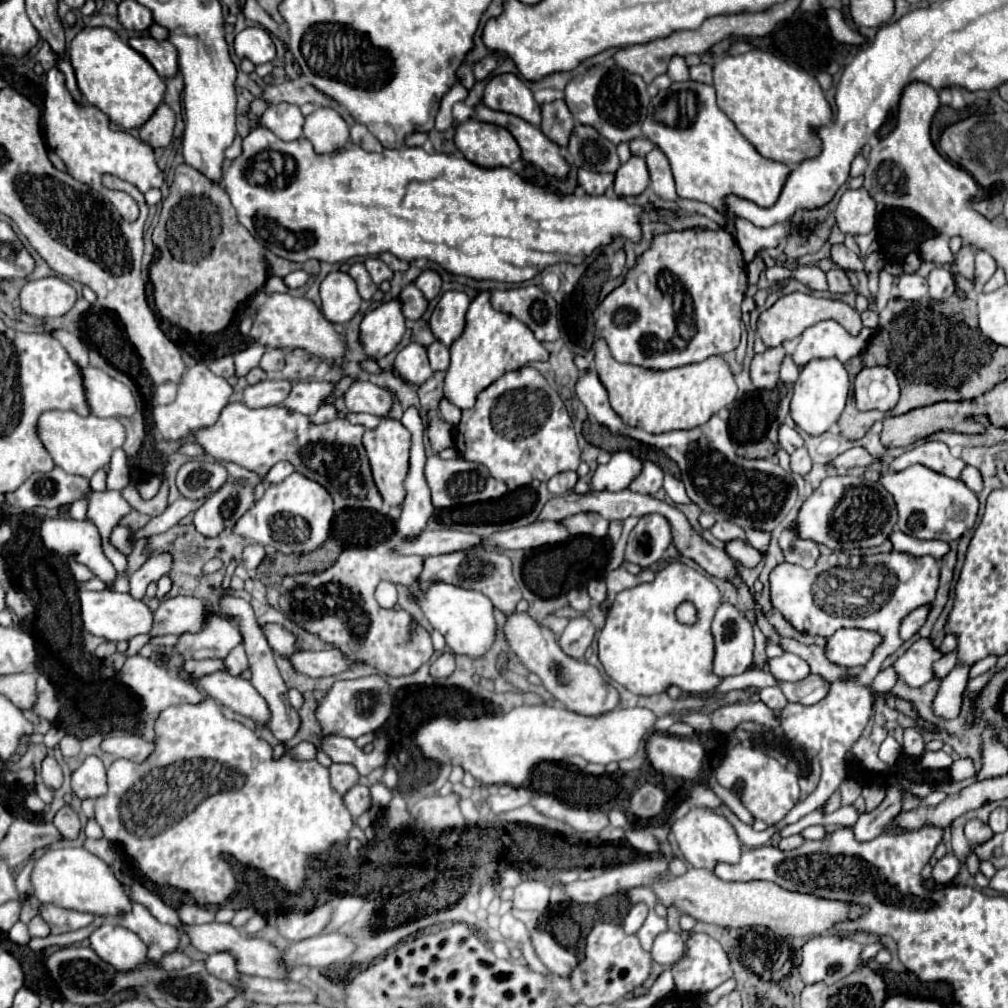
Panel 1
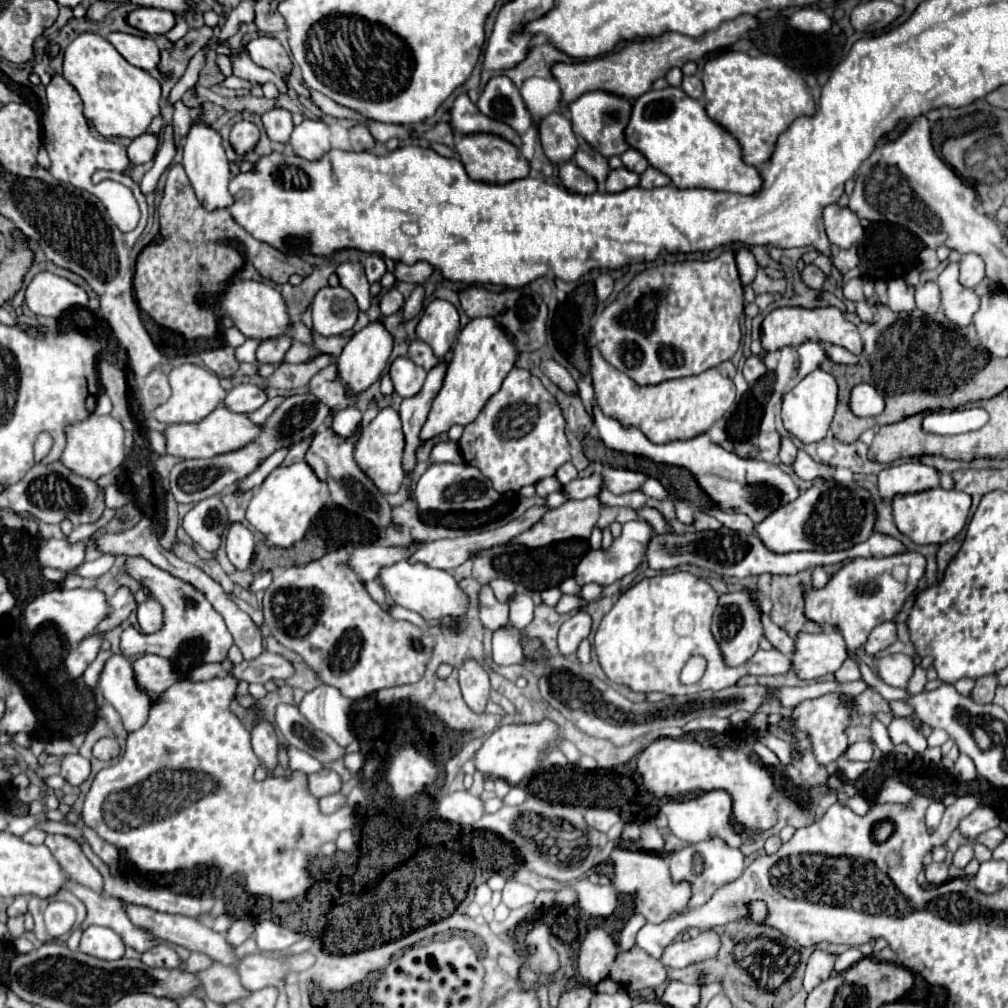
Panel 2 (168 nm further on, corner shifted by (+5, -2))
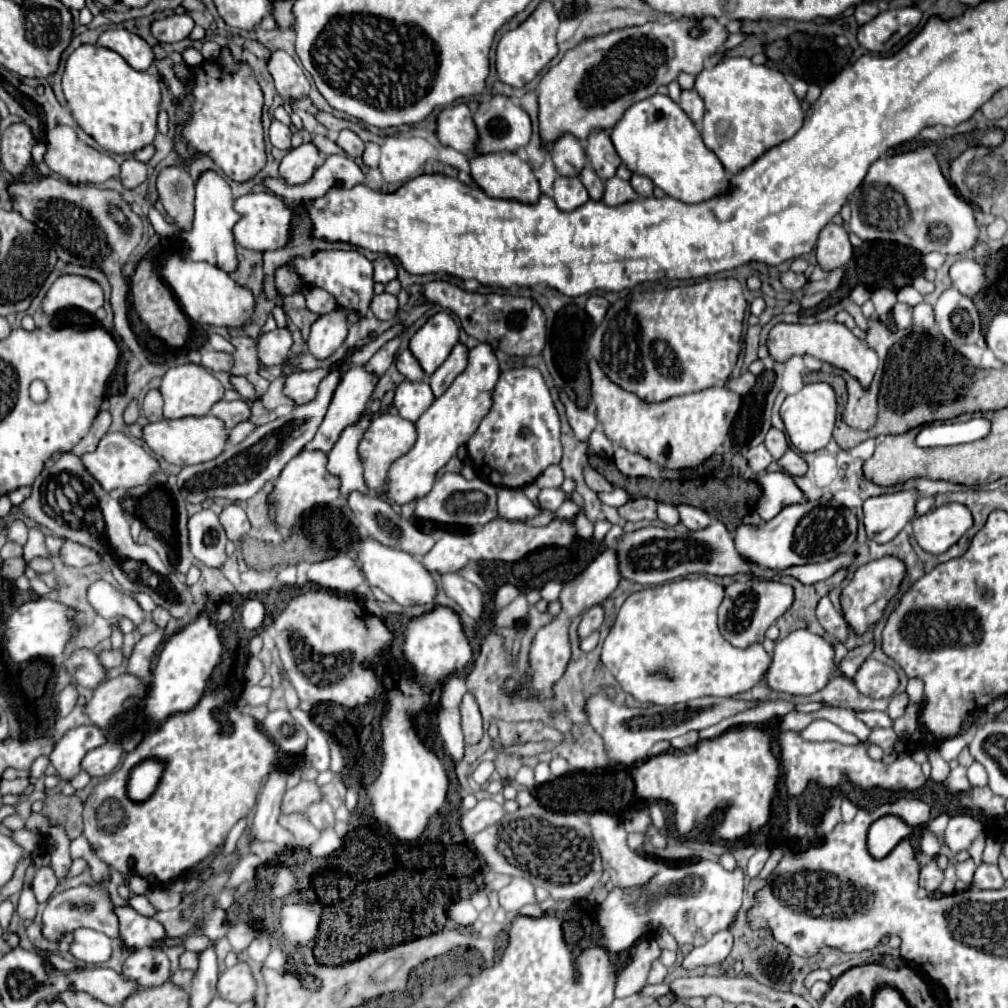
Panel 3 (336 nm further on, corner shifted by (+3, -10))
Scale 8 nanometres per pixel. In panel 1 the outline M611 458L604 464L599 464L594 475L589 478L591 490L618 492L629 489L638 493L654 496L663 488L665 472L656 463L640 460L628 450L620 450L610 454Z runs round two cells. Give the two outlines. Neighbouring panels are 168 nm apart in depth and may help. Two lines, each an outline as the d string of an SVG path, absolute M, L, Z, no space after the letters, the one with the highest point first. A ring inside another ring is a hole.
M628 450L610 454L611 458L599 464L594 475L589 478L591 490L618 492L629 489L643 468L643 460L636 458Z
M643 460L642 471L630 485L630 490L654 496L659 489L663 488L665 472L656 463Z

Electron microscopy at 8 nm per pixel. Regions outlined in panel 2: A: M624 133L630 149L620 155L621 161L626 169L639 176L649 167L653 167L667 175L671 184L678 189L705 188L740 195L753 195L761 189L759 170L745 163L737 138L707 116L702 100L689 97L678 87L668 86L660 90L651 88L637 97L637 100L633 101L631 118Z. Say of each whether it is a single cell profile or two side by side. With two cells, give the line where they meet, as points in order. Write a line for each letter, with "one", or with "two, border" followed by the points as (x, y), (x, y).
A: two, border (630, 148), (636, 148), (650, 166)

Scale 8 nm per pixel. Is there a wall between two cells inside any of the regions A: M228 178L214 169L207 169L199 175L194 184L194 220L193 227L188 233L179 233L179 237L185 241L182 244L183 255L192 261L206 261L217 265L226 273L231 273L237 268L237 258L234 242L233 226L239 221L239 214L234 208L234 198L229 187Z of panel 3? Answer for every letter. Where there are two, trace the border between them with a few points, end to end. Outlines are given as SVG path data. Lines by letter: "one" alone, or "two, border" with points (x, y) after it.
A: one

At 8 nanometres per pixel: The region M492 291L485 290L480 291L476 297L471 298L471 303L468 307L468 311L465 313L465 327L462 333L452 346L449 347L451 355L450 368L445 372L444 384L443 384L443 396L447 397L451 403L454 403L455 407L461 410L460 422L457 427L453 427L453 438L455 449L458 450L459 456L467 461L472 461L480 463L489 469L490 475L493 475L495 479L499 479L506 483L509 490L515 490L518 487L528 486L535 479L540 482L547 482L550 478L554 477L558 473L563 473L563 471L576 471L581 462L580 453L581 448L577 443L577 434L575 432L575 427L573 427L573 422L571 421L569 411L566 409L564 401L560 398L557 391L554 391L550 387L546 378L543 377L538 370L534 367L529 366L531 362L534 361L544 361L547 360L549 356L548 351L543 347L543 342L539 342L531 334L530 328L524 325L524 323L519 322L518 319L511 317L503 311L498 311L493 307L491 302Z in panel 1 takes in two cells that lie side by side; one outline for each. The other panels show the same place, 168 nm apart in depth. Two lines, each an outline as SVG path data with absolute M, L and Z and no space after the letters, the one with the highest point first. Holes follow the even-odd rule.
M480 291L471 298L465 313L465 327L452 346L450 368L445 372L443 396L460 410L469 410L478 393L489 387L506 372L525 367L534 361L547 360L548 351L531 334L530 328L503 311L498 311L491 302L492 291Z
M529 365L504 373L482 389L472 408L461 410L453 438L459 456L486 466L509 490L528 486L535 479L547 482L563 471L575 472L581 462L581 448L564 401Z

